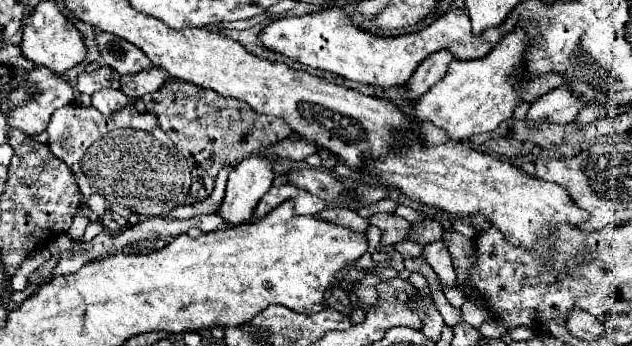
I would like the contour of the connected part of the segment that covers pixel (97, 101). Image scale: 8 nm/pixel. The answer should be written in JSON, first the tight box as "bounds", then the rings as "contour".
{"bounds":[92,89,134,115],"contour":[[[104,89],[92,95],[92,105],[102,113],[102,115],[112,115],[114,111],[118,111],[118,107],[124,107],[128,103],[134,103],[134,99],[124,99],[124,95],[120,95],[120,91],[112,91],[112,89]]]}

